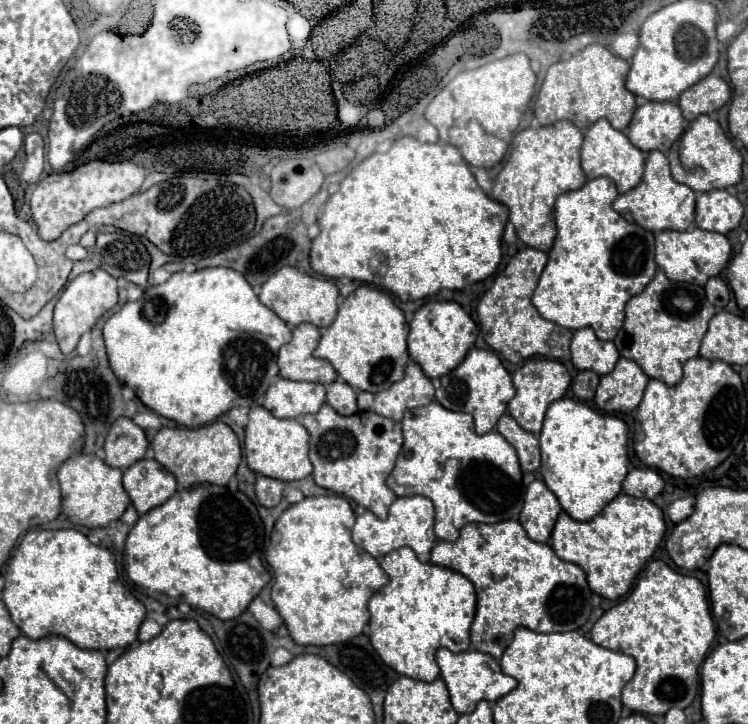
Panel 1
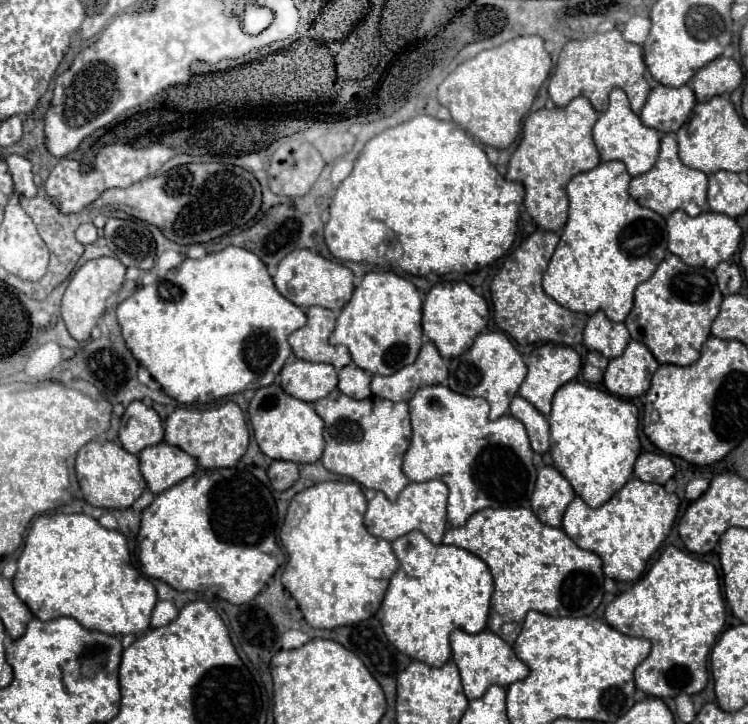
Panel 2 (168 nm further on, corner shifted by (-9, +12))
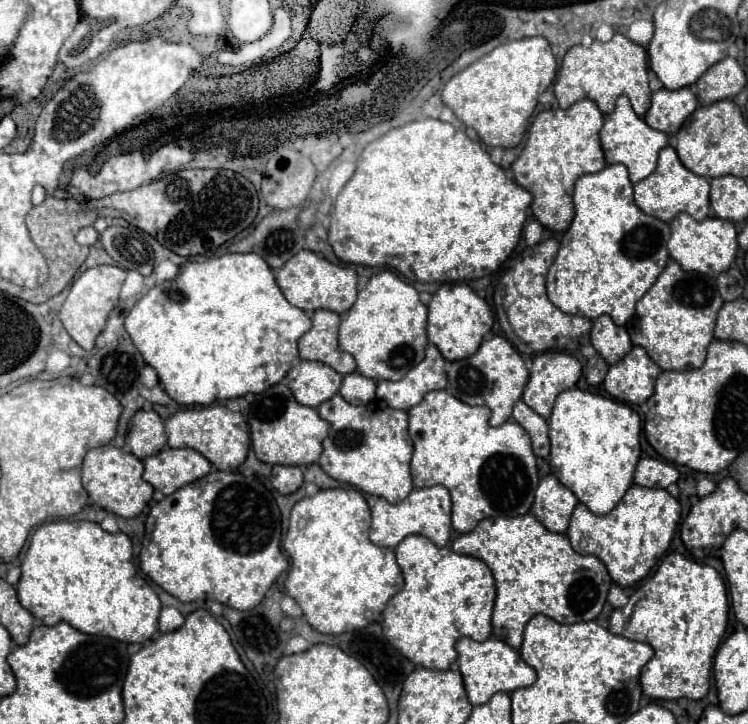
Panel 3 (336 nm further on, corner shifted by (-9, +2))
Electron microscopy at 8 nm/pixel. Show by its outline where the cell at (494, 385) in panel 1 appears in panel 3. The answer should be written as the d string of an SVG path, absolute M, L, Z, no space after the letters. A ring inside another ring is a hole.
M493 336L485 340L473 356L451 362L447 374L449 374L447 392L465 404L489 406L493 412L491 416L493 426L499 426L511 418L511 410L515 402L521 398L523 388L529 380L529 372L525 368L521 354L503 336Z

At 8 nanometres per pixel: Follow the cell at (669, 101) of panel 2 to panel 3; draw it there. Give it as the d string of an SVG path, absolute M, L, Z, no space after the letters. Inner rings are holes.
M685 86L681 90L661 88L653 94L651 108L645 114L645 122L665 134L673 134L681 128L685 118L697 108L697 96L693 88Z

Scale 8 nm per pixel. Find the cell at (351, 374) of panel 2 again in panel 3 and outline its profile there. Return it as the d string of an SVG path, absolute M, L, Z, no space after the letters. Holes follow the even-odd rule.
M351 372L343 378L339 394L349 404L369 404L371 400L375 400L375 388L377 388L377 382L373 378L367 378L359 372Z

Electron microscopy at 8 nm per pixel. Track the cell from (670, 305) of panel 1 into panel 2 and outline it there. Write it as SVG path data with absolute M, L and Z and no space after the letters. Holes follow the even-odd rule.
M669 254L655 274L641 282L635 290L635 304L625 320L633 340L643 342L659 364L691 366L699 360L701 346L709 338L713 320L717 318L723 294L717 288L715 274L707 268L691 268L677 256Z

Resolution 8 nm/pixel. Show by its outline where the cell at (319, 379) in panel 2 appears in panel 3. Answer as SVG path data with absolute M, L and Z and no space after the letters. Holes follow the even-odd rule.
M301 360L287 374L289 388L303 406L319 406L339 392L343 376L317 360Z

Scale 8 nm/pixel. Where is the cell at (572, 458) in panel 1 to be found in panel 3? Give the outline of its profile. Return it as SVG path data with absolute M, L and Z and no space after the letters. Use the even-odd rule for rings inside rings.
M578 386L565 390L557 396L549 418L551 470L593 514L607 514L633 484L633 472L641 455L641 434L641 420L627 404L598 393L585 392Z

